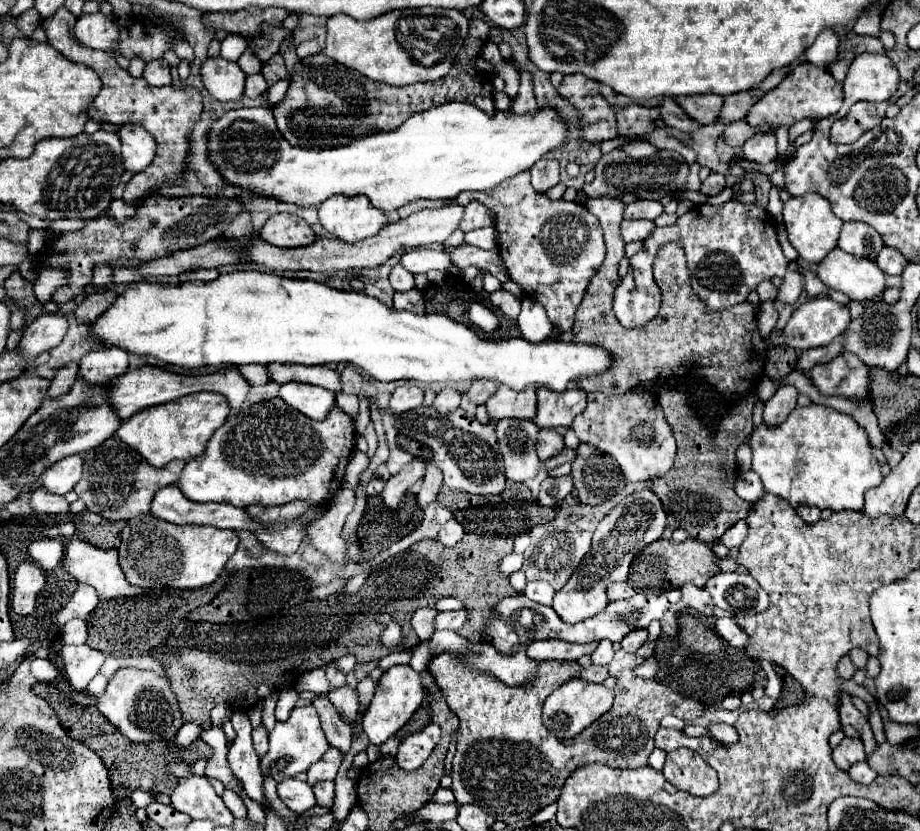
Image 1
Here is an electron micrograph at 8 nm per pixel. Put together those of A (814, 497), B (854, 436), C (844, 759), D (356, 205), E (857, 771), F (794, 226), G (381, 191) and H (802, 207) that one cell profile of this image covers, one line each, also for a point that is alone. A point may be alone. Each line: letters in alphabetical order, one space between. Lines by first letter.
A B
C
D
E
F H
G

